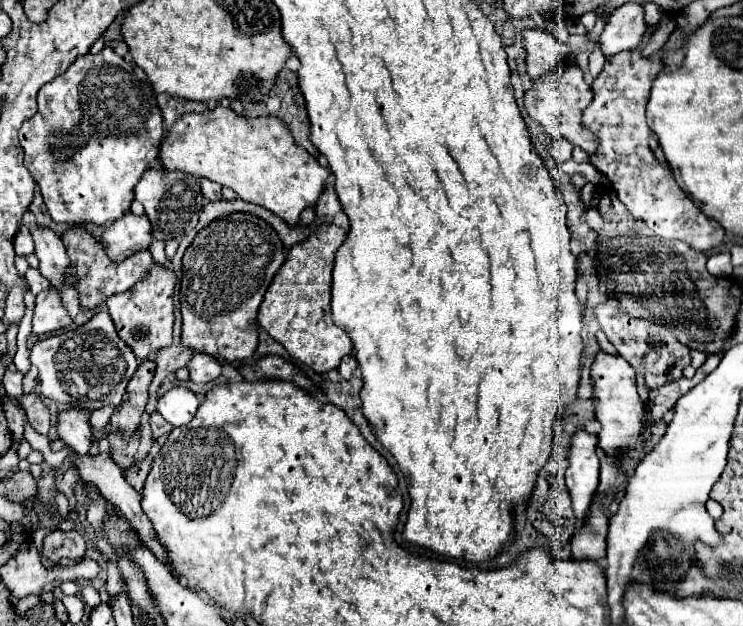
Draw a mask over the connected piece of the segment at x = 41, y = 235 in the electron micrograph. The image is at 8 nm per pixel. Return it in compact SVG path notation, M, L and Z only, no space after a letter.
M29 228L33 234L33 242L35 242L35 256L39 258L39 272L51 282L51 286L59 292L61 302L69 316L75 318L79 308L81 308L79 300L79 292L75 286L71 286L67 282L67 270L71 266L71 260L65 252L65 246L61 242L59 236L55 236L53 230L49 228Z

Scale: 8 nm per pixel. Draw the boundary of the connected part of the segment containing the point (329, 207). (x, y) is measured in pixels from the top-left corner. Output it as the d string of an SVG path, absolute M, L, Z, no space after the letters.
M329 184L327 192L323 192L317 202L317 216L335 216L337 212L341 212L341 204L337 200L333 184Z

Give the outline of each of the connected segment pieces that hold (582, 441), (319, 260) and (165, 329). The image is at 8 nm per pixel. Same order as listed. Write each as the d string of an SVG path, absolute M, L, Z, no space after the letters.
M577 430L569 440L567 456L567 488L573 500L573 512L577 520L587 516L595 486L599 484L599 458L597 436L587 430Z
M319 224L303 242L295 244L289 252L287 258L283 262L283 266L279 268L279 272L275 274L269 290L263 296L263 302L259 306L259 314L257 314L257 322L259 326L279 344L285 346L285 350L291 354L291 358L307 364L311 370L315 372L327 372L333 368L339 368L339 362L345 354L353 352L353 342L351 338L333 324L331 320L331 272L333 272L333 252L343 244L343 240L347 238L347 232L335 224Z
M155 264L155 266L149 268L149 272L147 272L145 278L141 278L139 282L135 282L133 288L129 288L123 294L113 294L105 302L107 312L113 318L113 324L115 324L115 330L119 334L119 338L133 350L133 354L139 360L145 360L149 356L149 352L157 352L157 350L169 346L171 340L173 340L171 338L171 328L173 328L173 290L175 290L175 272L171 268Z

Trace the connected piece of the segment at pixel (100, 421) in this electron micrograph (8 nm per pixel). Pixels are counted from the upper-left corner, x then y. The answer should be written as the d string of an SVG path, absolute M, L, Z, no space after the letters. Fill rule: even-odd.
M101 406L101 408L93 410L91 420L89 420L93 430L103 430L109 424L109 418L111 418L113 412L115 412L115 406Z

